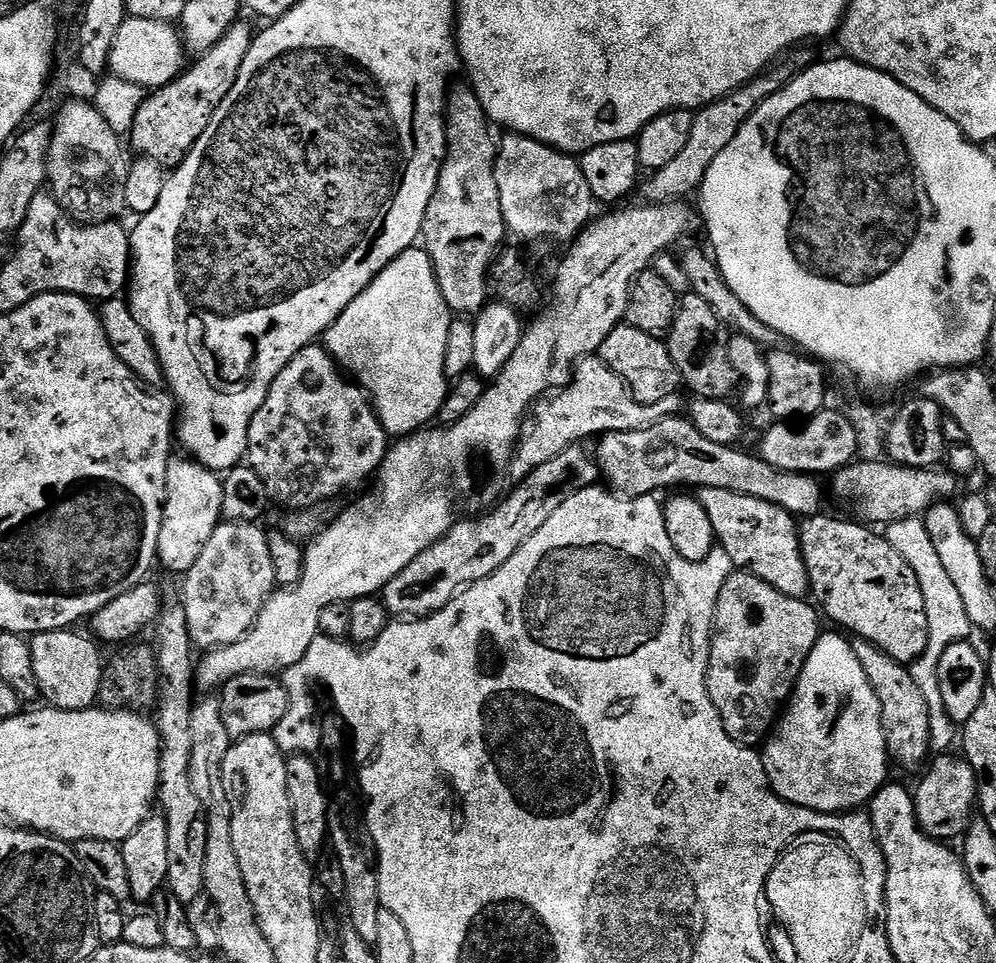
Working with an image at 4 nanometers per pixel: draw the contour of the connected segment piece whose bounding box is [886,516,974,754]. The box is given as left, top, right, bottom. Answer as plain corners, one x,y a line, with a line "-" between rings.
919,516
914,518
906,518
902,522
894,522
887,525
886,535
890,546
894,546
894,550
898,550
898,554
902,554
902,558
906,558
906,562
910,562
910,570
914,570
914,574
918,574
918,582
922,586
922,598
926,606
926,618
928,619
928,629
930,630
930,638
924,653
910,665
914,682
918,682
918,690
922,690
923,697
926,698
926,706
930,710
930,740
929,749
936,754
944,754
949,751
948,748
952,743
957,743
958,728
953,724
952,719
946,714
946,706
942,706
942,694
938,694
938,662
942,658
942,654
952,644
958,644
969,639
968,635
974,632
970,618
966,614
966,606
962,603
962,594
958,594
958,589
954,587
954,581
950,578
950,574
946,574
946,570
942,570
942,561
938,558
938,550
934,550
934,542
930,542
930,534
926,530
923,519

